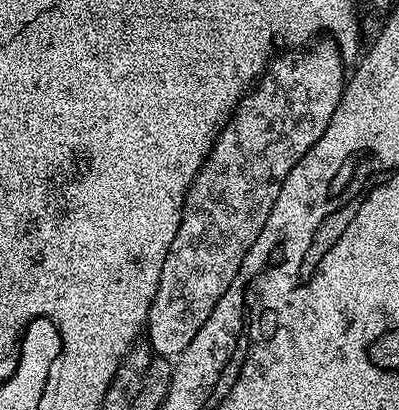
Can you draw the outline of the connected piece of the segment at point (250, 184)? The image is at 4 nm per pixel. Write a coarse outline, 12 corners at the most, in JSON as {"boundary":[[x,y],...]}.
{"boundary":[[335,43],[277,55],[184,195],[146,340],[206,326],[344,93]]}

